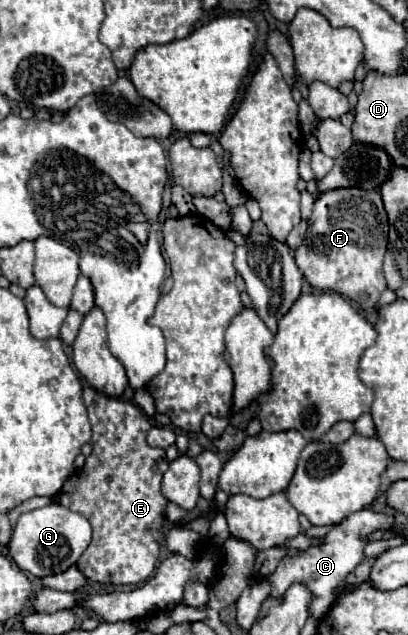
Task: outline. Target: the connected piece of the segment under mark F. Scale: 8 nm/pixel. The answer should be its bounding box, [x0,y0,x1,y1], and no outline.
[294,187,388,309]

